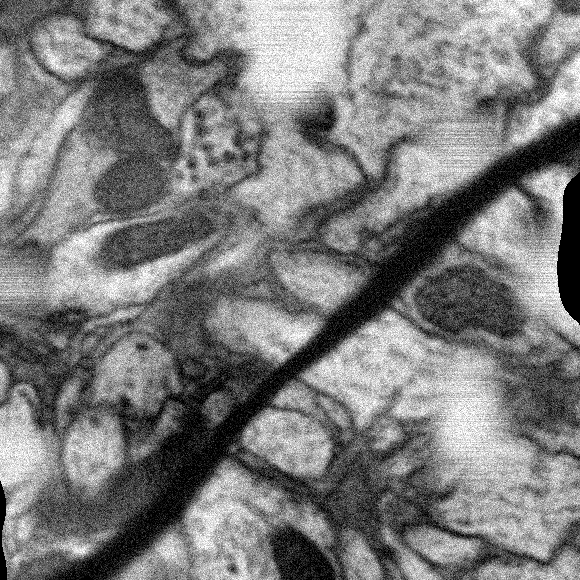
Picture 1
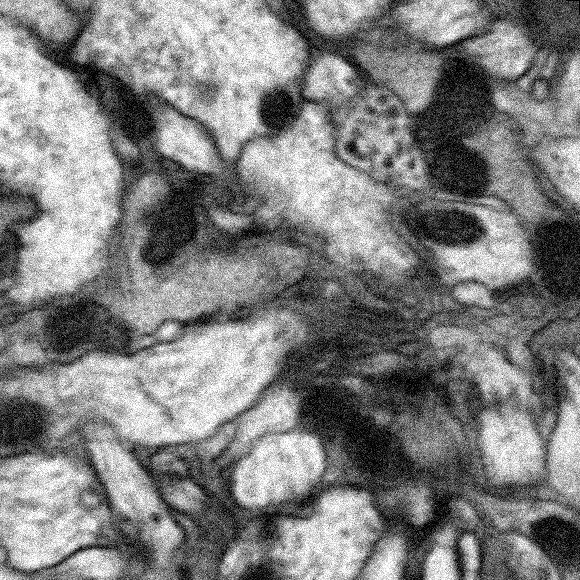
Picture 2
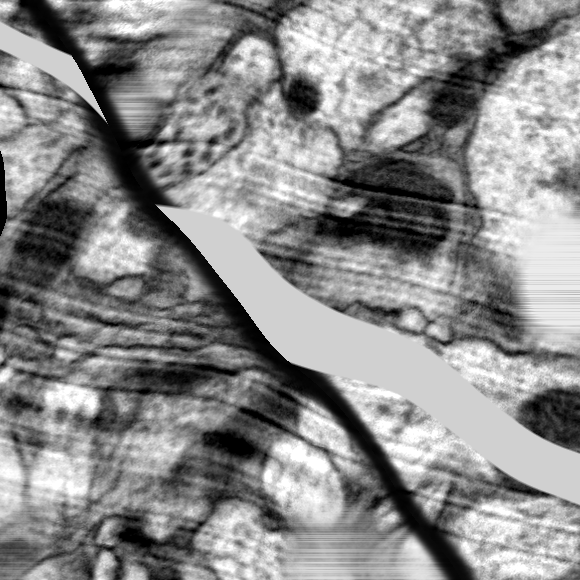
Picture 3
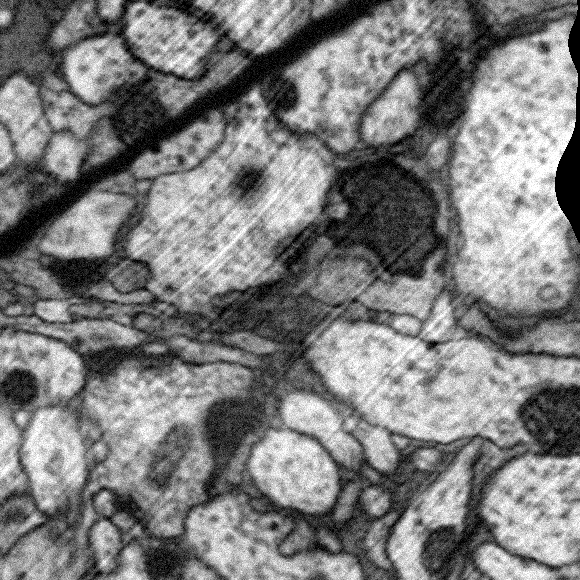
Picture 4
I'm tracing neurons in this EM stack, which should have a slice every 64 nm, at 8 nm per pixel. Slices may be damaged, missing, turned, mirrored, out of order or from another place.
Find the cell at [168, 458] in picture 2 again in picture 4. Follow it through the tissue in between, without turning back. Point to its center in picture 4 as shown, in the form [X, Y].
[424, 460]

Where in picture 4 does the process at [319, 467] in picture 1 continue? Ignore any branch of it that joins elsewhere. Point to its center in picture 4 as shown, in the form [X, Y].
[297, 473]

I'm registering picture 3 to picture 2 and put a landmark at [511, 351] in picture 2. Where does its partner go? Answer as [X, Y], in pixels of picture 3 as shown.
[69, 362]

